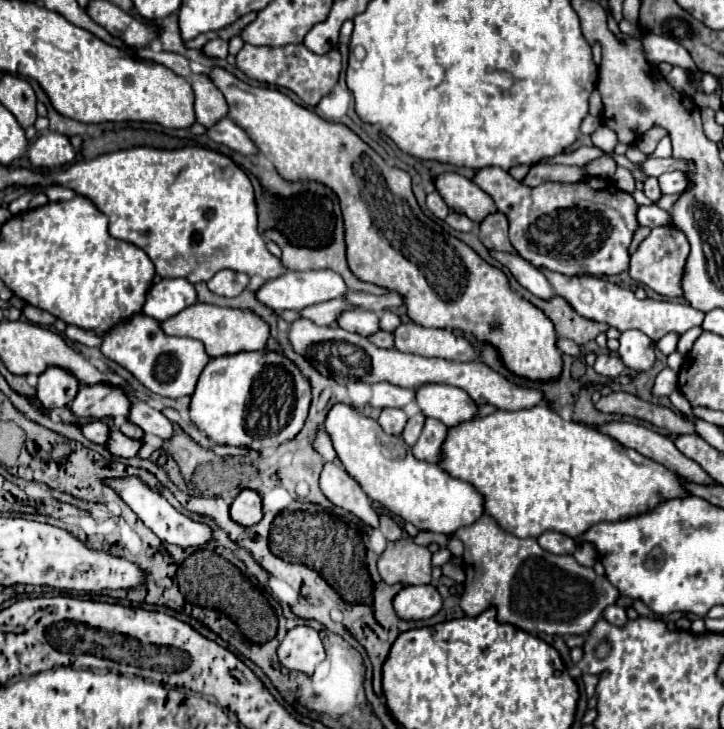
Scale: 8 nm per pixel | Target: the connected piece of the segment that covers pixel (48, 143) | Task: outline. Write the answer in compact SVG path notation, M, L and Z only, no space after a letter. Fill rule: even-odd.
M50 131L48 135L40 135L28 149L28 159L38 169L64 167L74 161L74 149L68 137Z

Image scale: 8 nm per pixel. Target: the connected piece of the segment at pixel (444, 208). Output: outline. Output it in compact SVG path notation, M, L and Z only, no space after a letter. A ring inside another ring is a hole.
M434 191L434 193L430 193L430 195L426 197L426 205L428 205L428 209L430 209L438 219L444 219L444 217L448 215L448 205L444 203L444 199L440 197L438 191Z

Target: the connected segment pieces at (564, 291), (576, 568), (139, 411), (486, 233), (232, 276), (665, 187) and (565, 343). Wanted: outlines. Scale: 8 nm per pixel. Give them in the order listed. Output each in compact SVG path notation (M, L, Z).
M542 269L542 273L548 277L552 287L558 295L562 295L582 317L606 323L610 327L616 327L618 331L626 329L640 329L650 339L662 339L666 333L686 333L690 327L700 325L704 319L704 313L698 309L692 309L688 303L674 303L674 301L654 301L654 299L636 299L636 295L630 289L624 289L616 283L608 283L594 277L566 277L560 273L552 273Z
M482 515L476 523L460 527L456 537L464 545L464 593L460 597L460 607L468 617L478 617L482 611L494 605L500 623L510 623L528 633L548 633L548 635L584 635L600 619L604 605L616 603L618 589L606 579L594 573L590 567L576 563L572 555L554 555L536 543L534 537L514 537L498 527L490 515Z
M124 391L128 401L130 401L130 413L128 413L128 421L138 425L144 433L152 433L158 435L162 439L172 437L172 423L168 417L164 417L160 411L152 409L146 401L134 397L132 393Z
M504 213L488 215L480 223L480 241L486 249L496 251L514 251L508 241L508 217Z
M222 269L218 271L210 281L208 281L208 289L216 295L224 295L224 297L236 297L240 295L248 285L248 275L246 273L238 273L232 269Z
M672 171L672 173L662 173L658 177L660 183L660 191L664 195L674 195L674 193L682 193L686 189L686 177L682 171Z
M560 337L560 339L558 339L558 345L560 345L560 349L562 349L564 355L570 355L570 357L582 357L582 351L580 351L580 347L578 347L574 341L568 341L568 339Z

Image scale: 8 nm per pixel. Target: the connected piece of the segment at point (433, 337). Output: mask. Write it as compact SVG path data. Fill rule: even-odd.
M406 321L394 329L394 347L402 353L414 353L422 357L440 357L448 361L474 361L474 347L448 329L426 329L412 321Z

